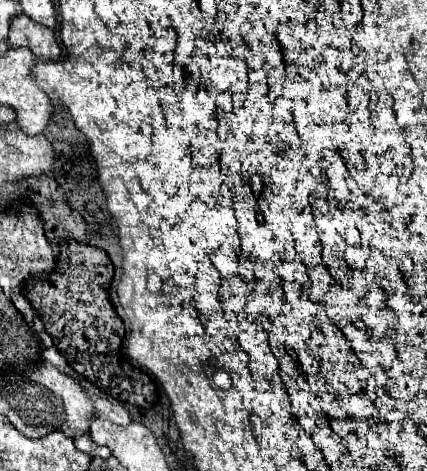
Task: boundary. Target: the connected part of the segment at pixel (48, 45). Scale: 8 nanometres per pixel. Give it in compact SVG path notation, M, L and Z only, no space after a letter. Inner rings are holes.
M16 16L10 24L10 46L26 46L42 60L62 60L64 50L58 44L54 30L30 20L28 16Z

